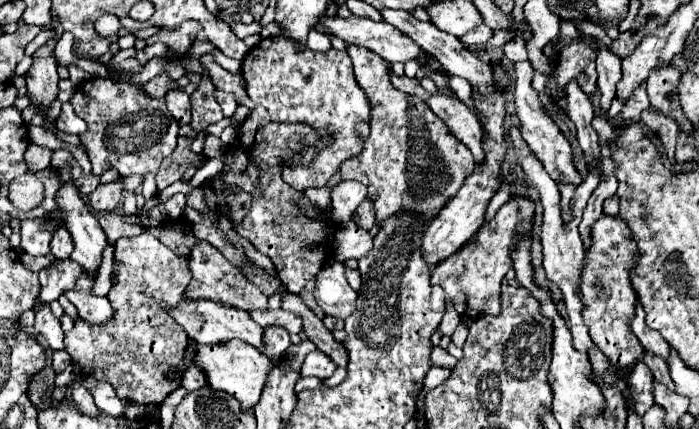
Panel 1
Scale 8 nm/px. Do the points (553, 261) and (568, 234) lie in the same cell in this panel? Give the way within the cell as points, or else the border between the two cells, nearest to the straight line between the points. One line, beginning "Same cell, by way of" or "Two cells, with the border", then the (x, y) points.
Same cell, by way of (561, 264)

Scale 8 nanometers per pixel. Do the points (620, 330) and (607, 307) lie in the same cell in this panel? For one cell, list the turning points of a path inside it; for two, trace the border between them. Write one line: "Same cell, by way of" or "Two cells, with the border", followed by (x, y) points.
Same cell, by way of (610, 330)

